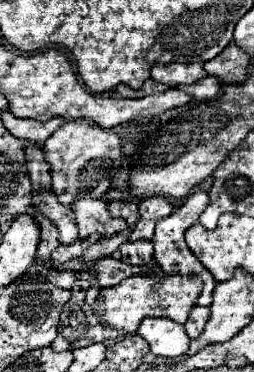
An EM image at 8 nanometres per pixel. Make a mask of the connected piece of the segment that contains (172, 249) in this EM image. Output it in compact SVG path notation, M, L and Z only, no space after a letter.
M205 191L193 193L193 195L187 197L187 201L185 201L181 207L177 207L169 217L157 221L155 237L153 237L153 245L155 245L155 255L153 255L153 257L155 257L155 261L159 263L159 267L161 267L165 273L185 273L185 275L187 275L187 273L195 273L195 275L199 275L199 277L203 279L203 291L201 291L199 299L197 299L197 305L211 305L211 293L213 293L213 287L215 287L215 279L211 277L211 274L202 265L201 261L189 251L189 247L187 247L183 235L185 235L187 227L191 227L193 223L197 223L199 215L201 215L203 209L207 207L207 203L209 203L209 195L207 195Z

